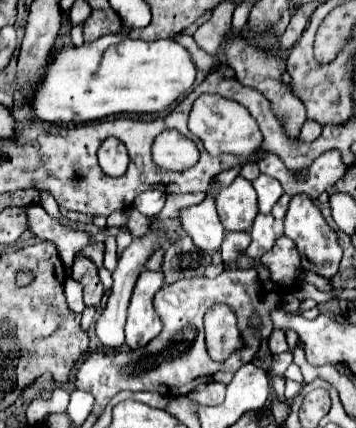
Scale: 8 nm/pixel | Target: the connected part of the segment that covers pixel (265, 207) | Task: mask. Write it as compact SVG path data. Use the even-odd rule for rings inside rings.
M259 175L253 181L253 187L259 195L259 213L269 213L273 209L273 205L277 203L277 199L283 195L281 183L267 175Z

